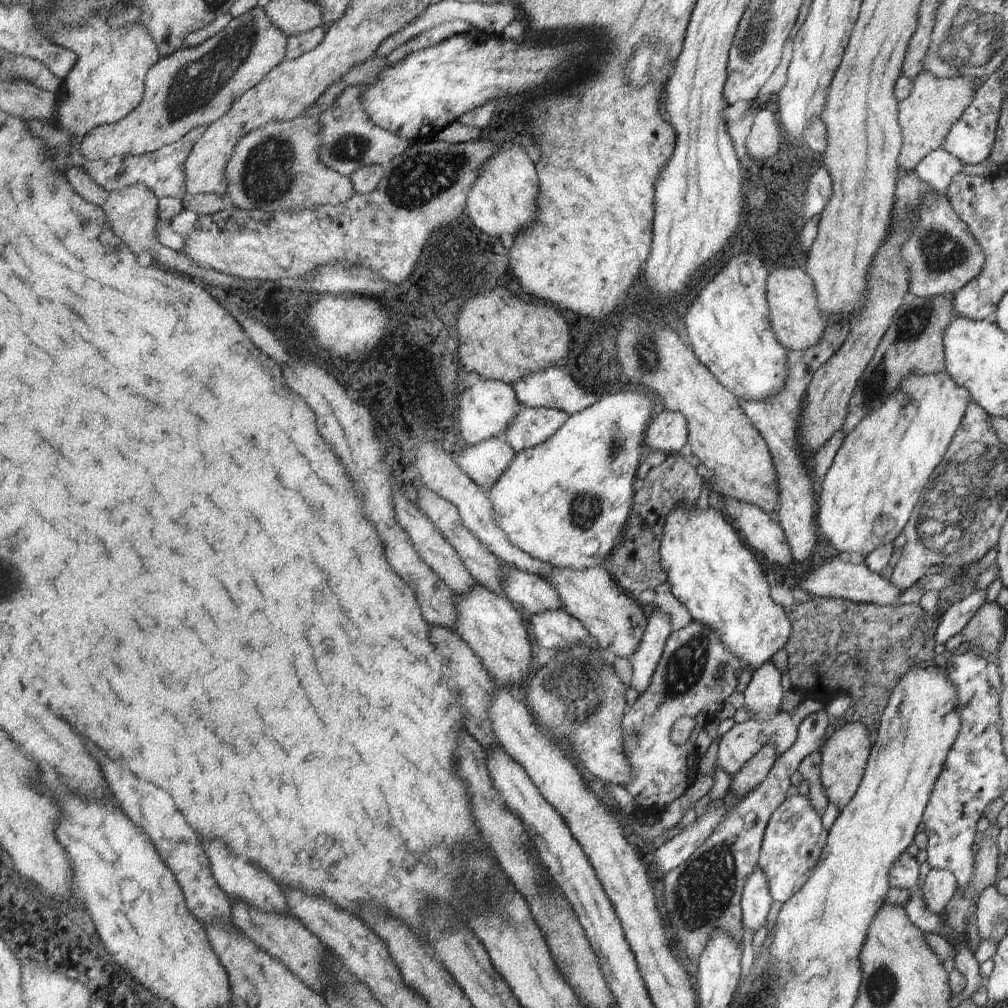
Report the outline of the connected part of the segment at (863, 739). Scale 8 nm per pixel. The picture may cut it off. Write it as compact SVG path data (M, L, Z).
M842 721L841 726L834 730L818 750L821 759L820 784L825 788L823 792L828 803L839 806L839 811L849 802L861 780L871 745L867 735L867 730L860 722Z

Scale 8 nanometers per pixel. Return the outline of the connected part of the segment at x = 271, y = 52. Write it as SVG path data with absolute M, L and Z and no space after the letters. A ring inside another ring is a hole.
M257 6L243 16L234 18L224 31L207 39L202 45L190 49L186 46L168 57L161 57L148 72L144 99L140 106L118 123L94 128L80 142L79 153L92 161L115 155L146 155L181 140L194 128L211 126L233 108L237 99L265 80L269 72L285 60L287 38L286 33L272 23L264 7Z

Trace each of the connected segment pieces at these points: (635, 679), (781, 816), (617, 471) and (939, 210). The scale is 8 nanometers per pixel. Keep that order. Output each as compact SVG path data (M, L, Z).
M659 608L654 609L648 619L648 631L645 633L640 650L631 662L633 666L631 687L639 694L649 690L671 634L673 634L671 616Z
M799 794L783 800L771 813L764 828L757 864L765 875L773 901L784 903L805 884L821 854L827 833L808 798Z
M634 388L633 390L629 390L629 392L606 393L593 406L571 415L568 423L563 428L560 428L557 434L552 436L547 442L535 448L530 448L527 451L516 453L516 459L512 463L512 466L499 479L499 482L492 489L488 490L496 508L496 521L507 533L508 539L514 545L521 548L522 551L528 552L530 555L549 563L553 567L561 567L562 569L584 571L588 568L601 566L605 562L605 559L611 560L611 556L615 554L619 540L621 540L624 534L623 530L627 527L629 517L632 514L631 478L633 476L639 476L638 468L641 464L643 444L646 444L646 432L657 412L657 405L653 403L652 398L641 394L641 392L636 392Z
M933 188L924 193L924 200L919 204L918 221L900 249L908 268L908 292L916 297L952 296L981 272L984 252L970 235L967 225L953 212L948 200Z

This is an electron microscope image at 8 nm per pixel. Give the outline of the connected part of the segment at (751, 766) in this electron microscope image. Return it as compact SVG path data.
M773 743L764 744L734 775L730 777L729 791L732 795L743 795L752 791L768 773L778 757Z

